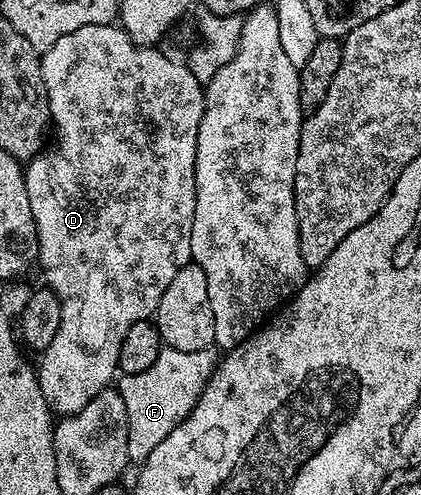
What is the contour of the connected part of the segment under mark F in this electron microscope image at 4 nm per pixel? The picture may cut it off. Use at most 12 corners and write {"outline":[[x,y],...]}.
{"outline":[[160,350],[123,374],[127,456],[149,452],[193,412],[220,357]]}

